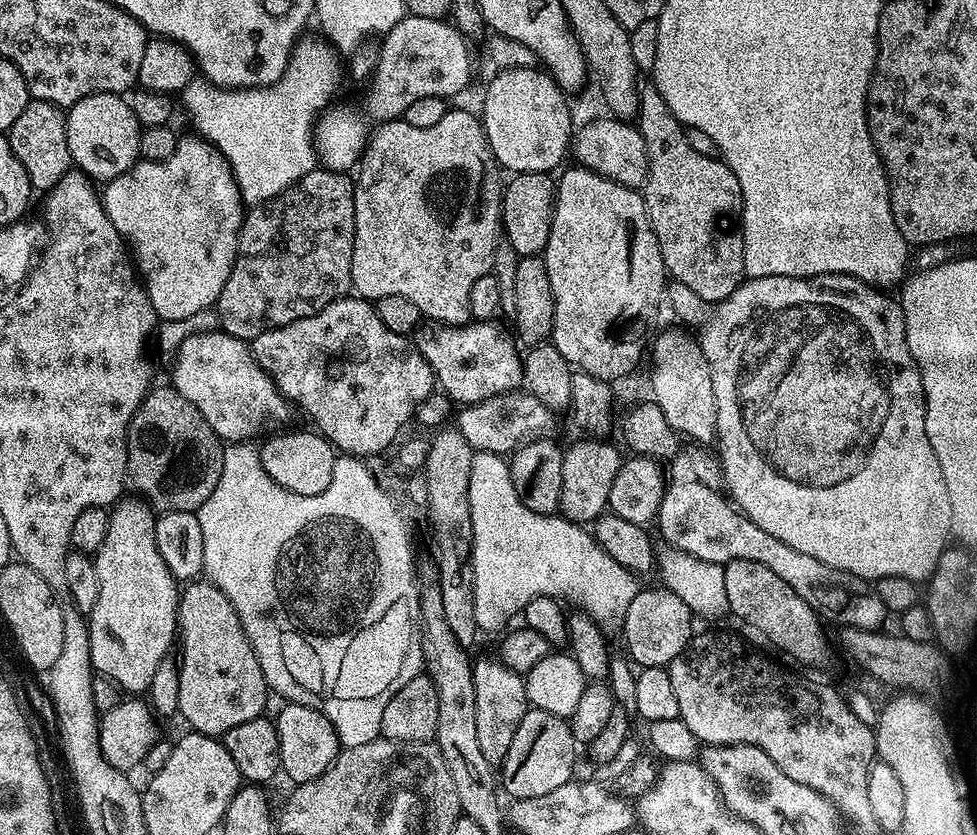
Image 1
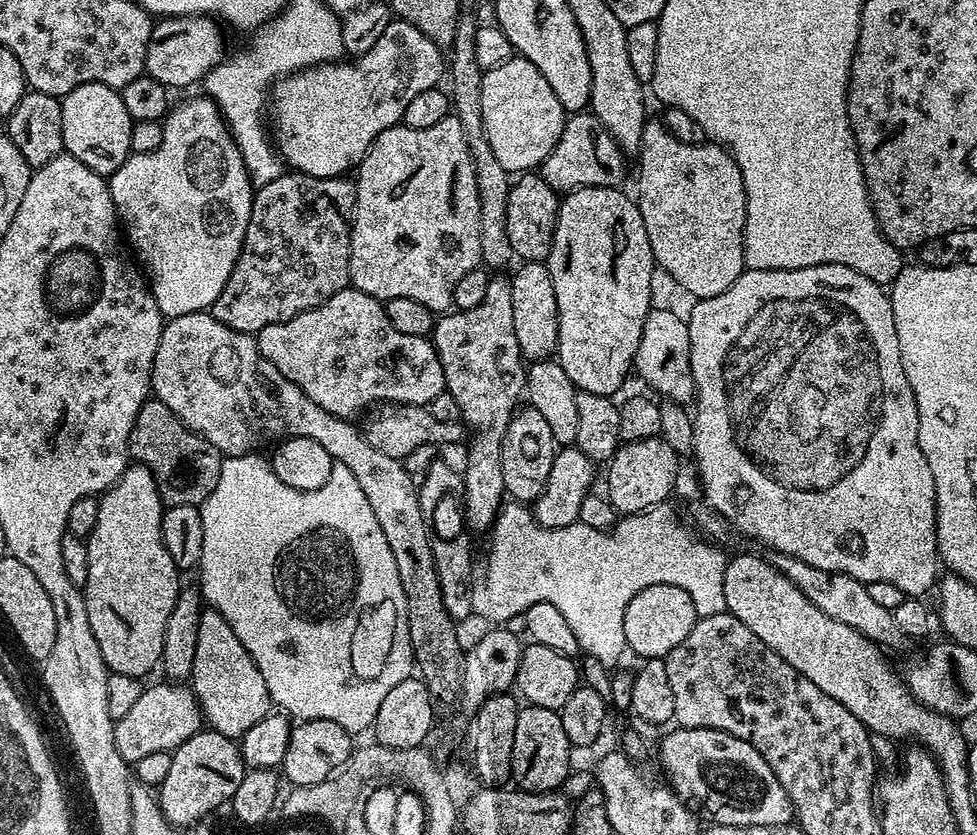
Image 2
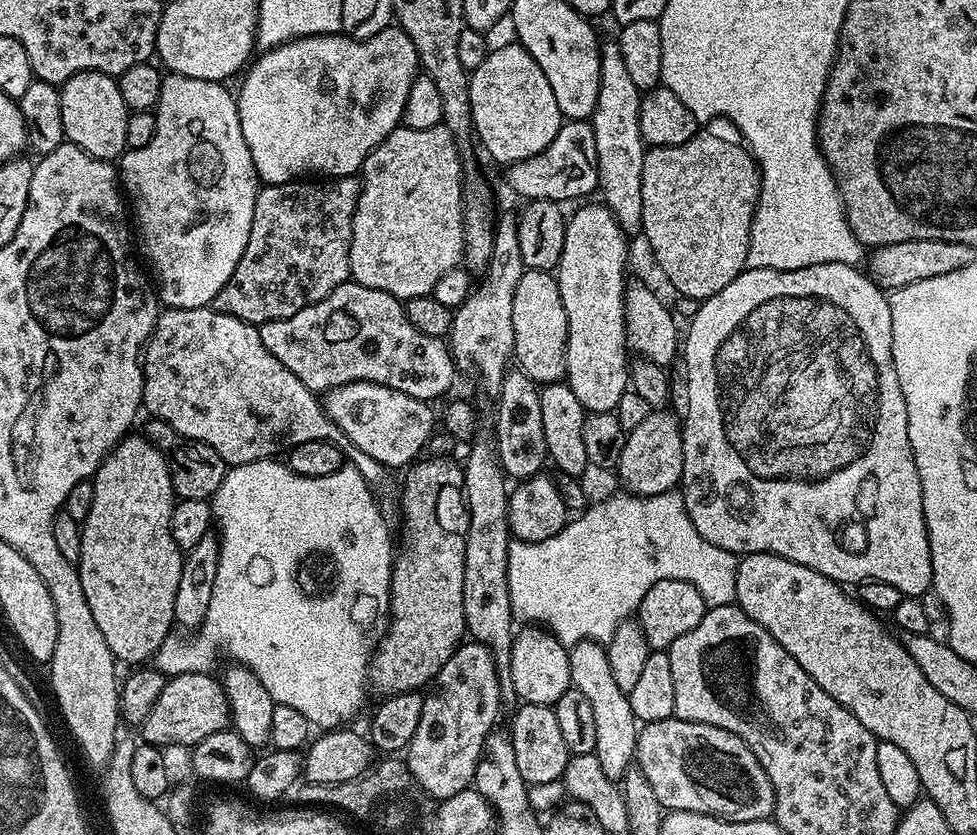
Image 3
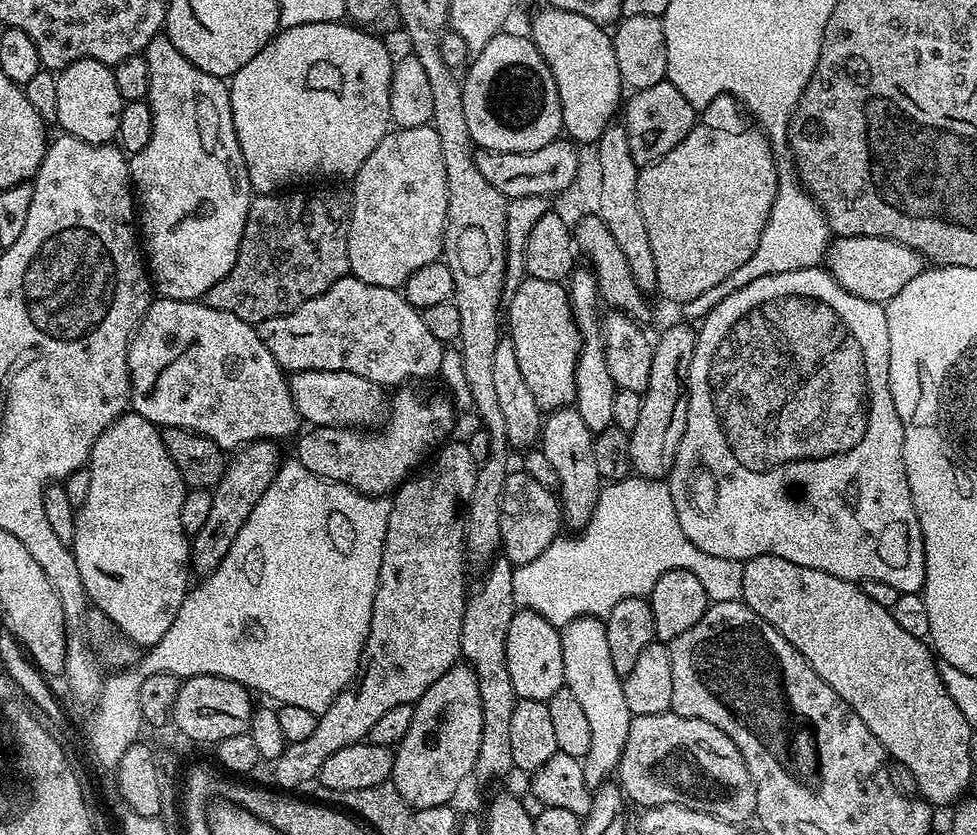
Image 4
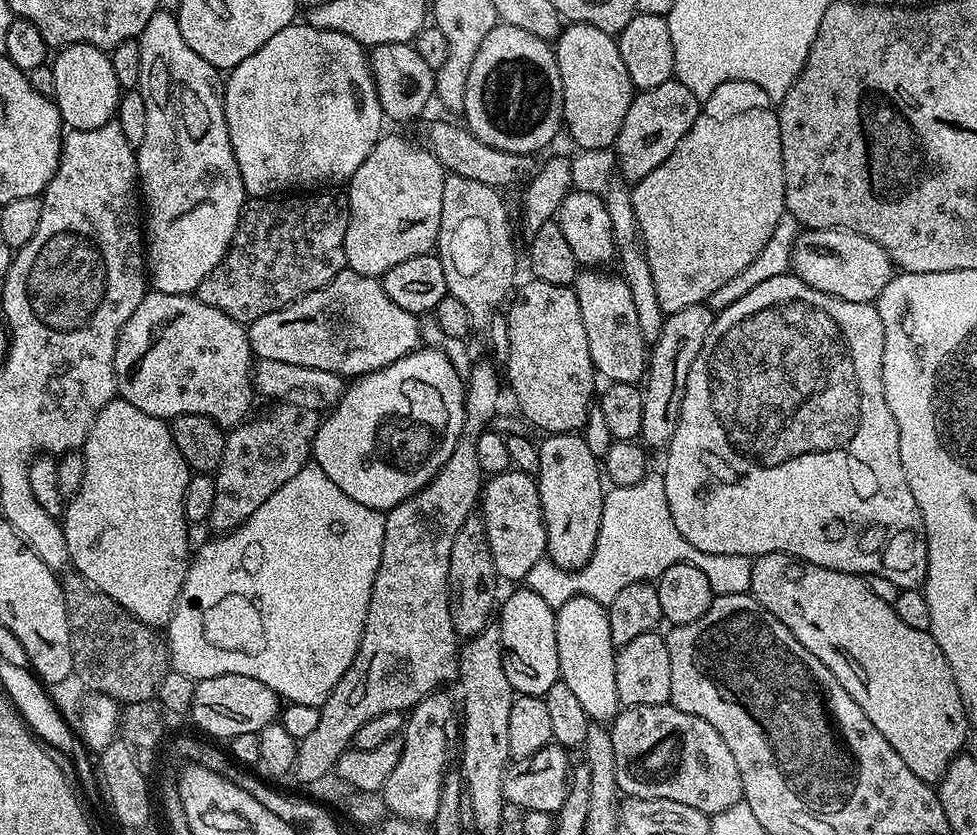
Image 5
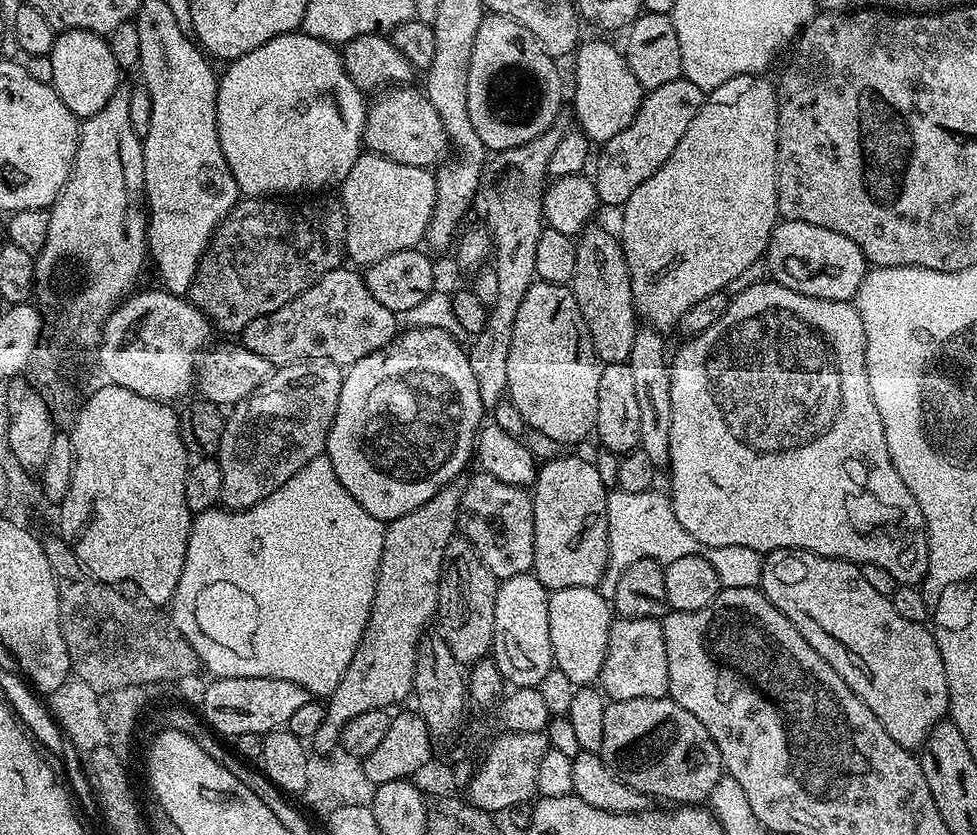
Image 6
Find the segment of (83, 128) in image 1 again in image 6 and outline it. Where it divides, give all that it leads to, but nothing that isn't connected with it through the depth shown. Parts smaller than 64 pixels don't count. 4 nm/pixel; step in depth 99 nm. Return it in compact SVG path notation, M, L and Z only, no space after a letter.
M70 28L57 35L51 50L54 78L52 87L58 98L66 102L66 106L77 118L87 118L98 114L106 102L121 87L121 65L116 63L107 39L99 32L89 32L86 28Z

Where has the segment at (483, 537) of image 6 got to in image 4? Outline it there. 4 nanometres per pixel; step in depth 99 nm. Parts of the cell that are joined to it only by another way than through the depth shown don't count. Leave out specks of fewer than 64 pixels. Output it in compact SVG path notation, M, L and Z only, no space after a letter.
M523 470L509 471L503 490L500 491L500 547L503 559L513 566L534 562L550 542L561 535L562 513L556 492L536 482Z

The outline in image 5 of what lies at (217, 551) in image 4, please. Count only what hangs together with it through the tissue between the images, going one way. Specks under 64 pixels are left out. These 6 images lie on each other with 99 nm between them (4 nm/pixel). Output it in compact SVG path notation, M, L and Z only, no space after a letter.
M280 402L262 419L258 416L246 420L238 427L231 429L226 435L223 446L222 462L214 473L215 482L214 506L208 515L207 523L218 534L235 531L252 516L258 506L266 502L275 490L286 486L298 470L309 467L312 460L312 443L316 437L316 429L320 426L321 417L311 408L298 404Z

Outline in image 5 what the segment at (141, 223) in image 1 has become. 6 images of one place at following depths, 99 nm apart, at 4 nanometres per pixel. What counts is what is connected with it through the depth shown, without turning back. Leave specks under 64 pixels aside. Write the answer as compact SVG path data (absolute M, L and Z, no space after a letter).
M157 10L154 18L150 18L150 22L146 22L138 39L142 50L142 74L138 90L142 94L142 98L146 98L146 138L142 138L142 142L136 148L136 174L138 188L142 193L143 203L146 205L146 272L150 277L151 287L155 291L164 292L167 296L186 296L195 293L202 278L206 278L206 274L210 274L210 270L214 270L214 266L218 266L222 262L222 258L232 247L232 239L246 203L246 193L242 174L238 170L238 162L234 158L234 150L230 146L230 134L224 113L224 84L222 83L221 69L210 66L210 62L206 62L206 58L202 58L202 54L194 54L194 50L190 50L190 46L186 46L186 38L182 38L182 30L171 11Z

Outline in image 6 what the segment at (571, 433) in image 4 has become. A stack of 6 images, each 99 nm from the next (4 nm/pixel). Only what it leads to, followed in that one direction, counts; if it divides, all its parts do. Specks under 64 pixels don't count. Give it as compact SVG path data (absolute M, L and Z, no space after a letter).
M559 455L539 469L534 481L534 562L532 572L544 587L596 588L608 572L608 493L591 459Z

